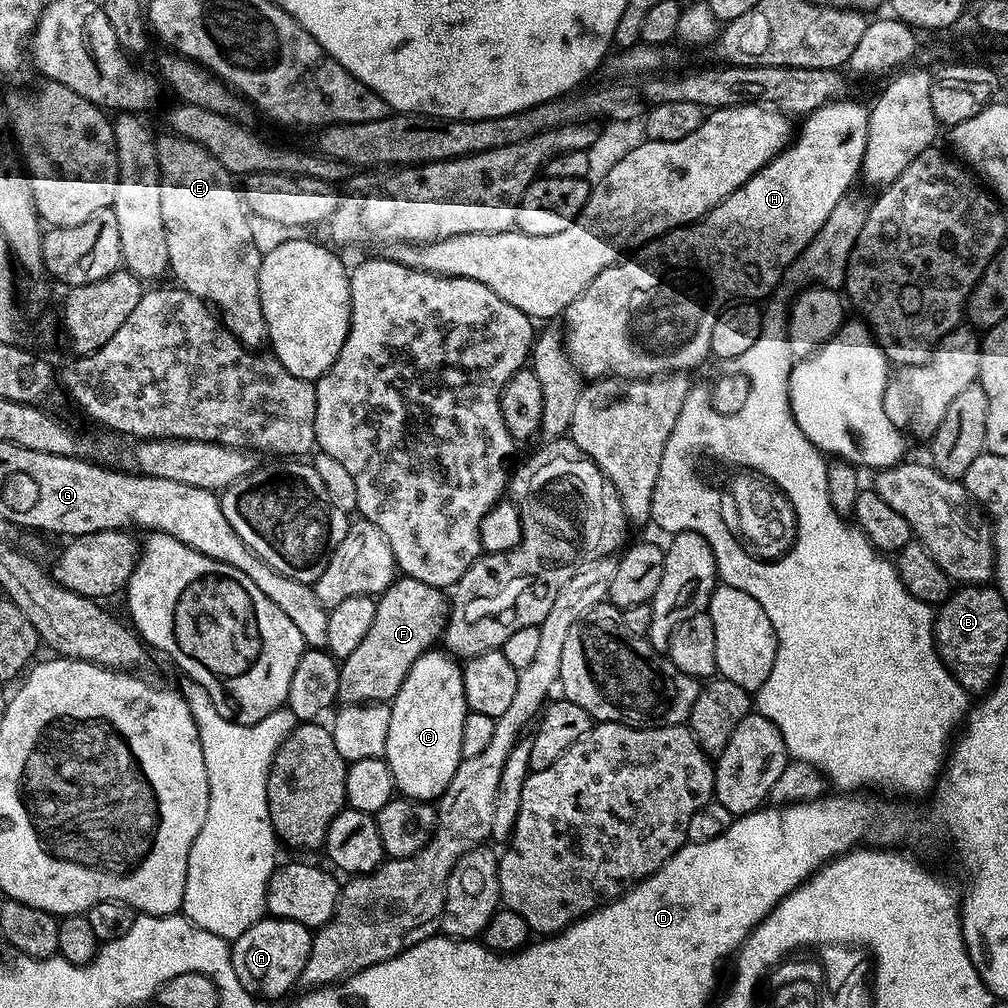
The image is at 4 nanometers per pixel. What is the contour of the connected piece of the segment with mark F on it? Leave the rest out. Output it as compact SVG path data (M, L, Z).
M401 575L375 601L374 620L354 652L342 660L338 678L341 705L391 702L398 694L410 666L441 639L448 626L450 600L441 589Z

